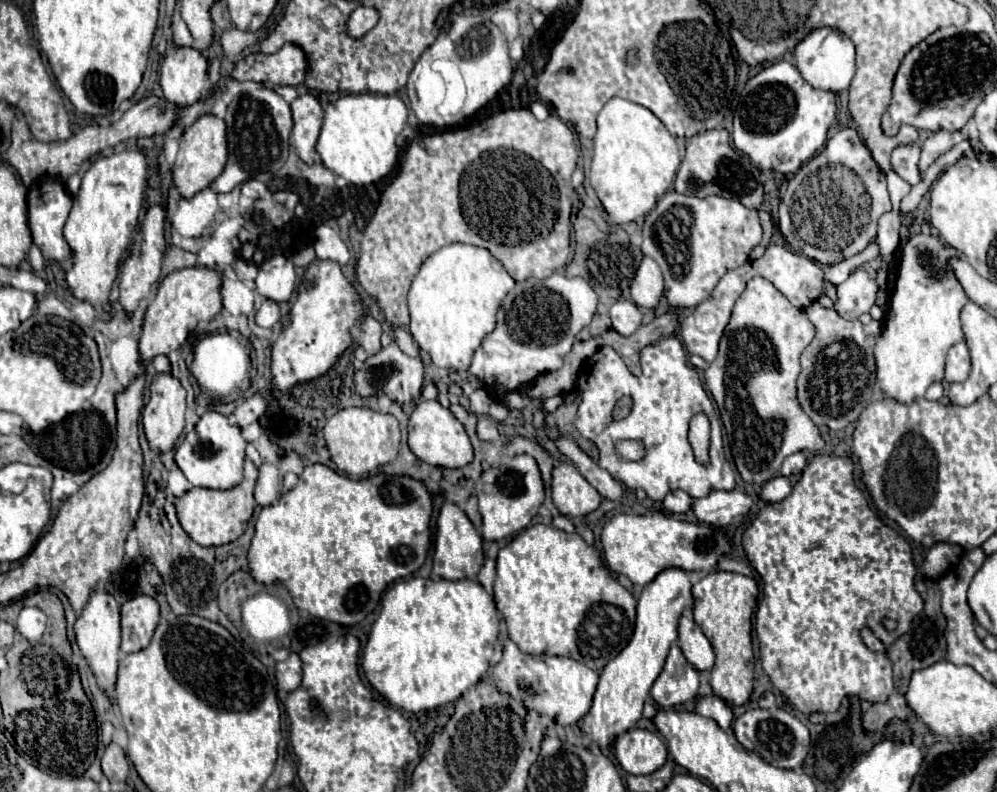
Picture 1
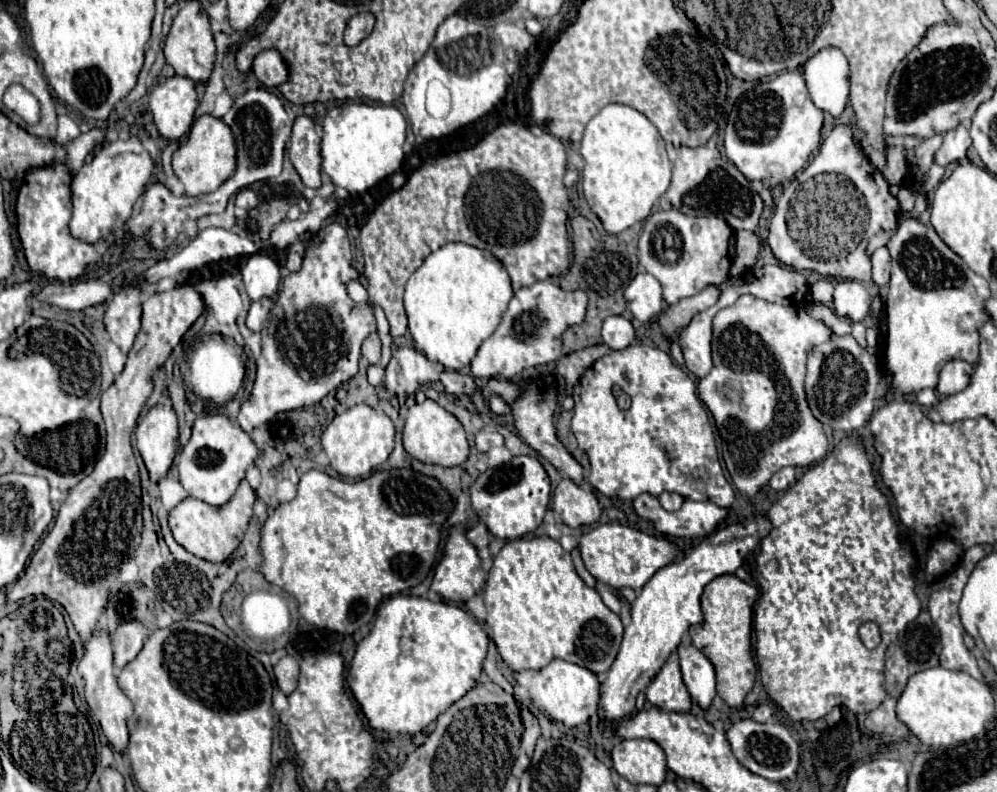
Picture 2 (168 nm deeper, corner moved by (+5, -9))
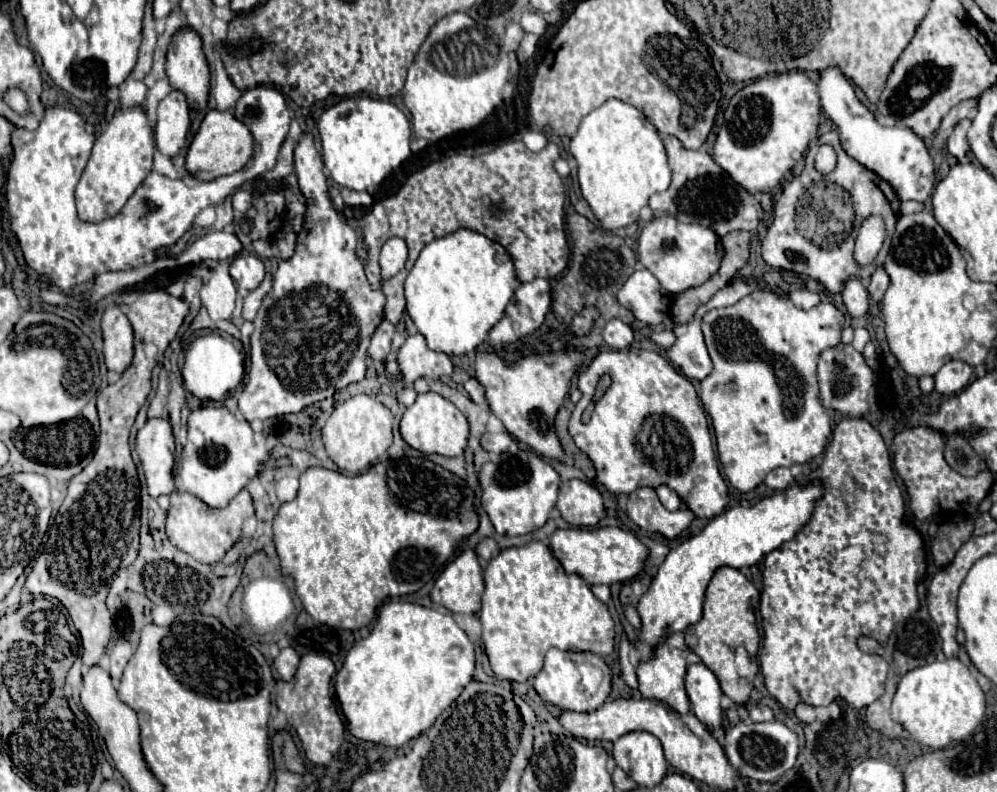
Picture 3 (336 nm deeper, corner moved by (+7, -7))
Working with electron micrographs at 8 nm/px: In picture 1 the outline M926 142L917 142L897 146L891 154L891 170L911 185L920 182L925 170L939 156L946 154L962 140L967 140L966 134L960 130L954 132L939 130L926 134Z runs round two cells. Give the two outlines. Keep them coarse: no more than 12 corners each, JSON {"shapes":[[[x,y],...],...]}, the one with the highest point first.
{"shapes":[[[939,130],[926,134],[919,160],[923,173],[966,134]],[[921,142],[897,146],[891,170],[911,185],[923,176]]]}

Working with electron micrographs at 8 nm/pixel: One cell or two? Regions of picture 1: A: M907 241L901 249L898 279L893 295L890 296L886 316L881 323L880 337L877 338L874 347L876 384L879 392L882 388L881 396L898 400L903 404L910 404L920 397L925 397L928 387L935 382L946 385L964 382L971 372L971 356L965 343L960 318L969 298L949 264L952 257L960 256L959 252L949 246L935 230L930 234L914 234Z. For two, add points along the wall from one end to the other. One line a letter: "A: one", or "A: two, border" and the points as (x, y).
A: two, border (964, 342), (954, 343), (947, 351), (944, 360), (944, 382)

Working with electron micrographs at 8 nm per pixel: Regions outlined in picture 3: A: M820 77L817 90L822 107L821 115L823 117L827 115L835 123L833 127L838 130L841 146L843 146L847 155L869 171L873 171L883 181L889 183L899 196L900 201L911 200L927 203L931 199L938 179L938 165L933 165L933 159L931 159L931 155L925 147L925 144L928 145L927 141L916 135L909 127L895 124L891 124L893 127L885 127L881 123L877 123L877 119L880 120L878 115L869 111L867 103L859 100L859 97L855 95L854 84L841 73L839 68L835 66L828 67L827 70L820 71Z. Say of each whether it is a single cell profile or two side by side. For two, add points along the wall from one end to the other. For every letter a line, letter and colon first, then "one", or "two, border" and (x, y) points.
A: one

